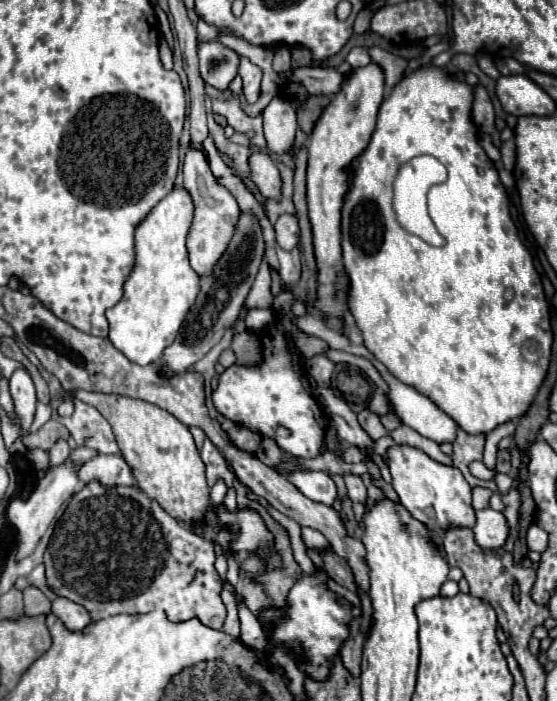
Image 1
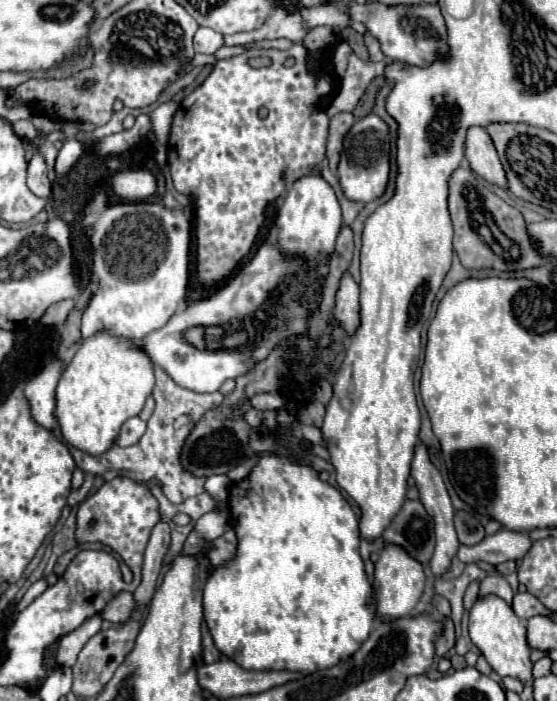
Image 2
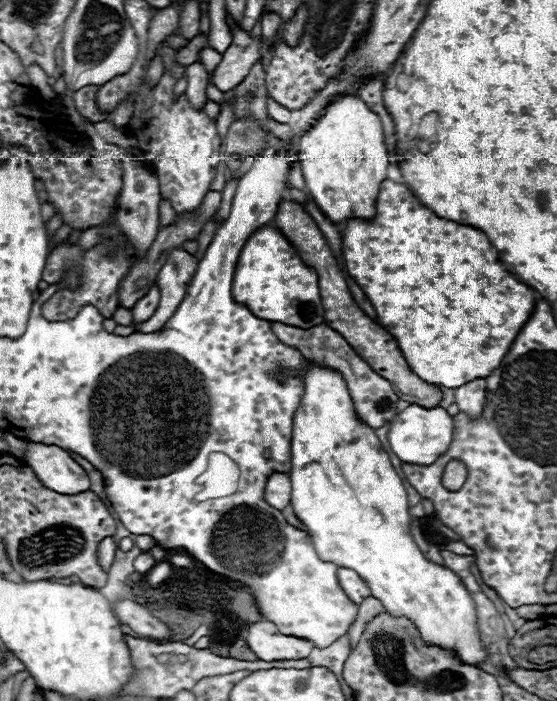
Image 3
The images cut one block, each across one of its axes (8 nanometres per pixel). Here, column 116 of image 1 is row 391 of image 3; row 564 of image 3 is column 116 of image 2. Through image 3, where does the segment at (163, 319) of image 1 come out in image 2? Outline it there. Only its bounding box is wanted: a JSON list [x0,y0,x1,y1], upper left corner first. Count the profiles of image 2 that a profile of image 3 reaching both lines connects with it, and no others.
[54,332,152,456]

